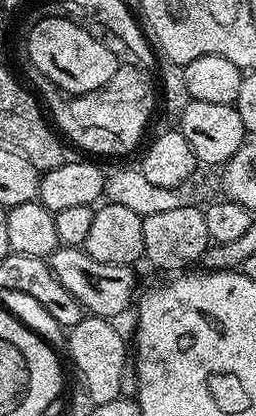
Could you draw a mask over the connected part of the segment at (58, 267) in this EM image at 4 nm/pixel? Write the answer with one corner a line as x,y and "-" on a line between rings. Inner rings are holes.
58,246
57,250
48,256
47,262
55,277
59,277
63,289
67,289
67,293
71,293
71,297
75,297
75,301
79,301
79,305
90,316
113,321
116,320
116,315
123,314
128,307
130,310
138,290
132,266
107,265
95,261
80,247
62,246

